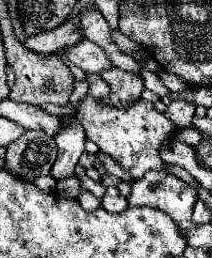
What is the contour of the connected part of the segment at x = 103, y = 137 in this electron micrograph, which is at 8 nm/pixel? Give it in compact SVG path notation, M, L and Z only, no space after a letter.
M89 96L81 102L77 116L89 140L95 142L101 148L101 152L113 156L115 162L119 162L125 170L131 172L133 178L141 178L149 170L171 172L161 162L159 148L161 144L171 142L171 138L175 136L175 128L173 128L173 122L165 114L159 114L151 102L137 100L129 108L115 108L115 106L103 106L99 98Z

